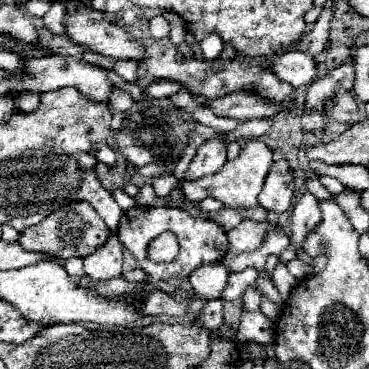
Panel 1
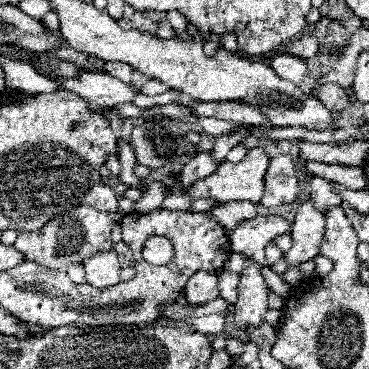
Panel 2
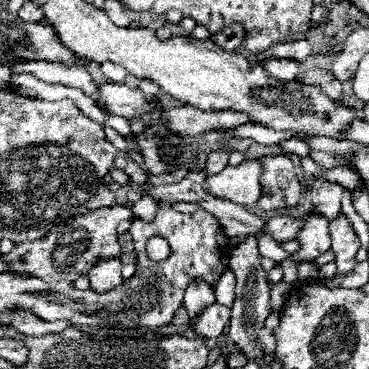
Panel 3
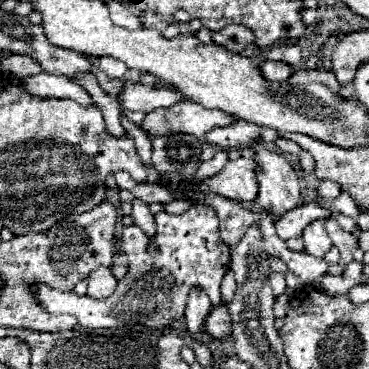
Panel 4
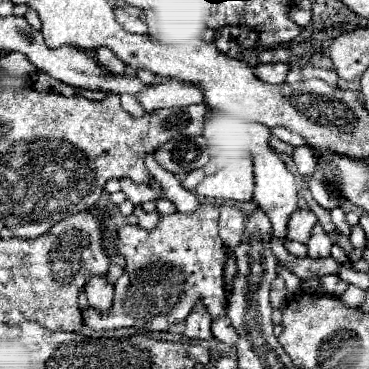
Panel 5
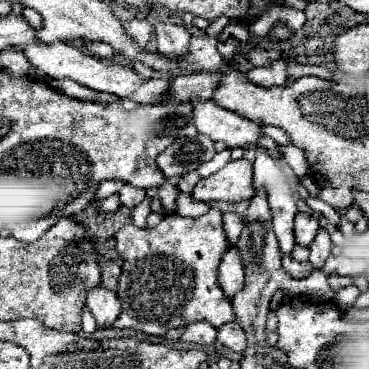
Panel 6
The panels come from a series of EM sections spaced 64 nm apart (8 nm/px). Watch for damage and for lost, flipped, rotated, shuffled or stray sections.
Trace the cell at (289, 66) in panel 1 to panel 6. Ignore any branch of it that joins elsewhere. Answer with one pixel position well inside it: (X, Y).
(276, 74)

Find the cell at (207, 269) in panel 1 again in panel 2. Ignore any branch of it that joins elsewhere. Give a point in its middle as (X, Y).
(203, 287)

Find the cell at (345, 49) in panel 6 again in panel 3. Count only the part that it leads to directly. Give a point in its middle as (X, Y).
(364, 41)

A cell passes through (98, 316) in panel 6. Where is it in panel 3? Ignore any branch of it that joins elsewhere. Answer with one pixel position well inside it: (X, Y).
(107, 275)

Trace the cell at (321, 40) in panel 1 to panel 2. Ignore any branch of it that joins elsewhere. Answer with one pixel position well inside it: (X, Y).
(308, 47)

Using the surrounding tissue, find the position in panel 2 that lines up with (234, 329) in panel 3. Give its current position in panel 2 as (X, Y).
(236, 327)

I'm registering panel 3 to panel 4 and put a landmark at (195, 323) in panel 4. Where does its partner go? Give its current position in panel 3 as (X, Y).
(195, 326)

